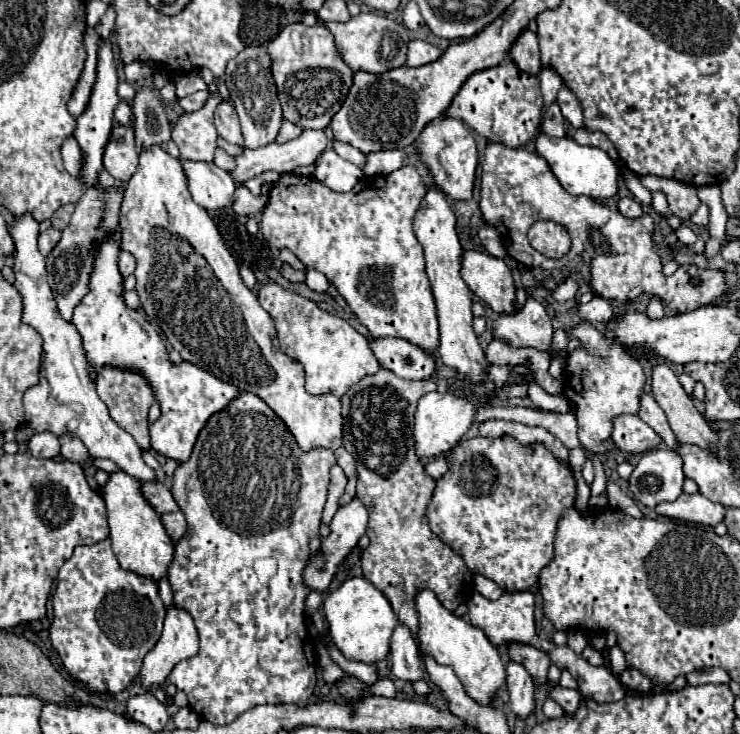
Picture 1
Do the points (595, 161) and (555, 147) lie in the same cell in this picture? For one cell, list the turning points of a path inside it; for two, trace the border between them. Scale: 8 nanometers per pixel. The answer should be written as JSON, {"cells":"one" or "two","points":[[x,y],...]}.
{"cells":"one","points":[[575,161]]}

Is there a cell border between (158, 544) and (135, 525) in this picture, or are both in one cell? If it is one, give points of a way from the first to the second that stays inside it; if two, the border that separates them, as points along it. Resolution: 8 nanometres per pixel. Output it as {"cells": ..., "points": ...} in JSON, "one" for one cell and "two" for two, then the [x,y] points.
{"cells":"one","points":[[145,536]]}

